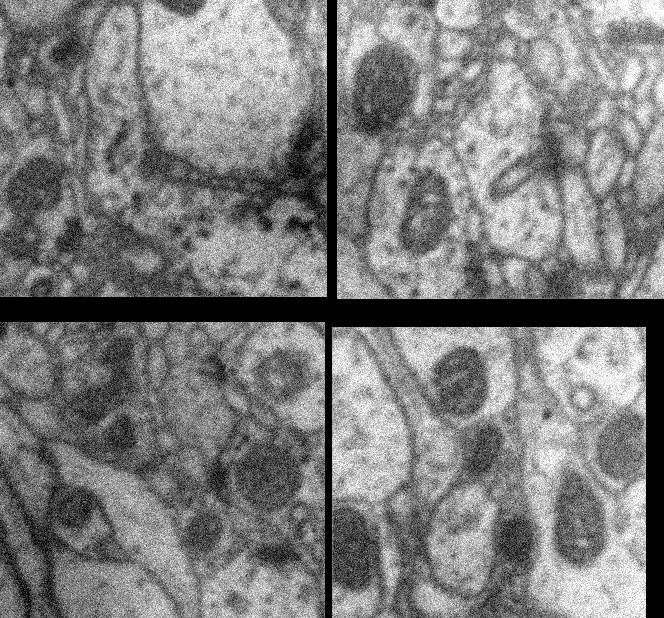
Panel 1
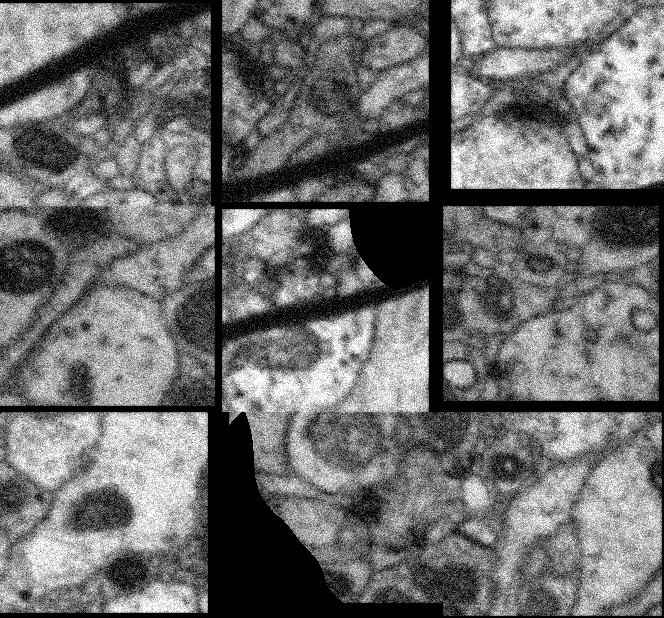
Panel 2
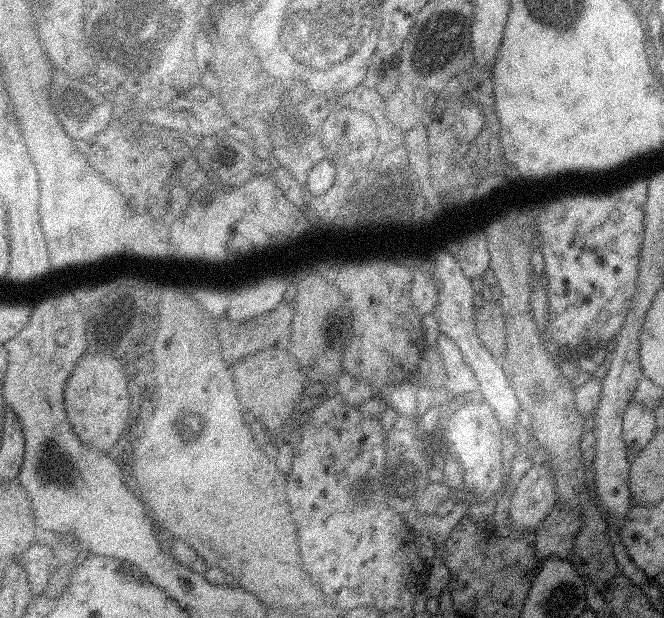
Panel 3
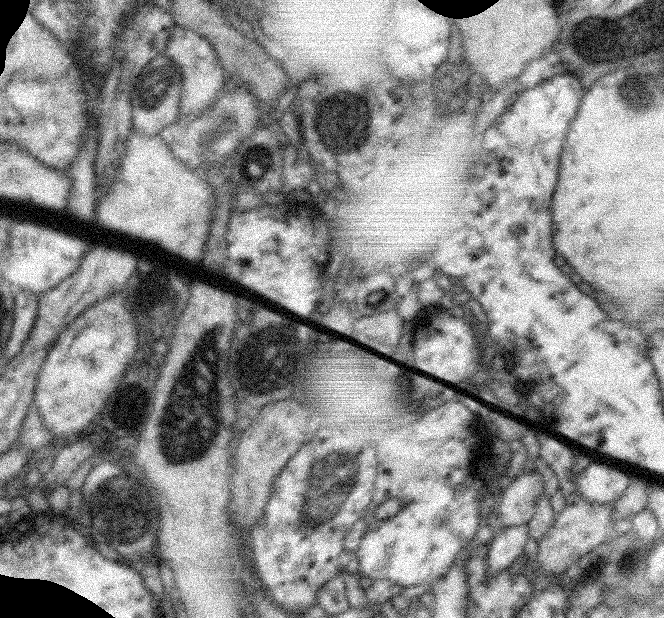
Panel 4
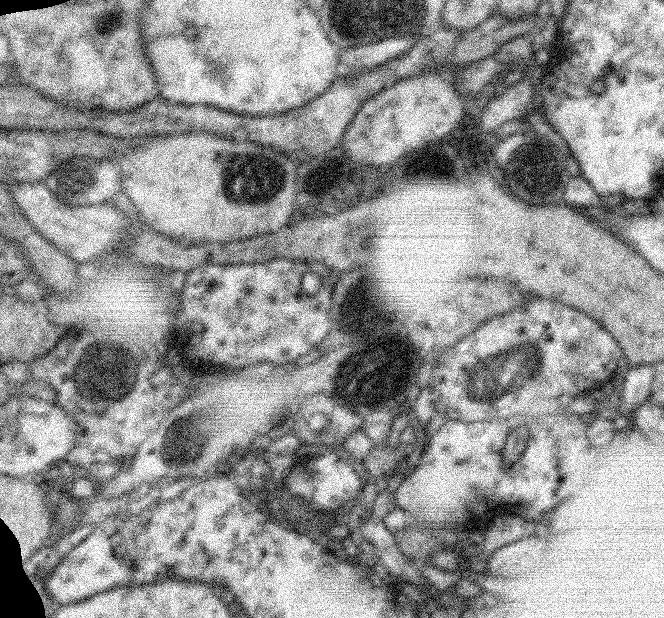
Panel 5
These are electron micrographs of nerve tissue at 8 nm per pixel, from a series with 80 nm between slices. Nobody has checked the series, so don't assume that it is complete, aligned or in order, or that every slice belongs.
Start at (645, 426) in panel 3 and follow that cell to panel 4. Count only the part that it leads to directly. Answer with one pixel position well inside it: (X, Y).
(606, 481)

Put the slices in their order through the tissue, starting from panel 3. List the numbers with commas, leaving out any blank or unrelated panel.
3, 2, 1, 5, 4

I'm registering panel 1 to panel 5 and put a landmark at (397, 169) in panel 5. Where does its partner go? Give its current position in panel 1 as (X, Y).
(508, 516)

